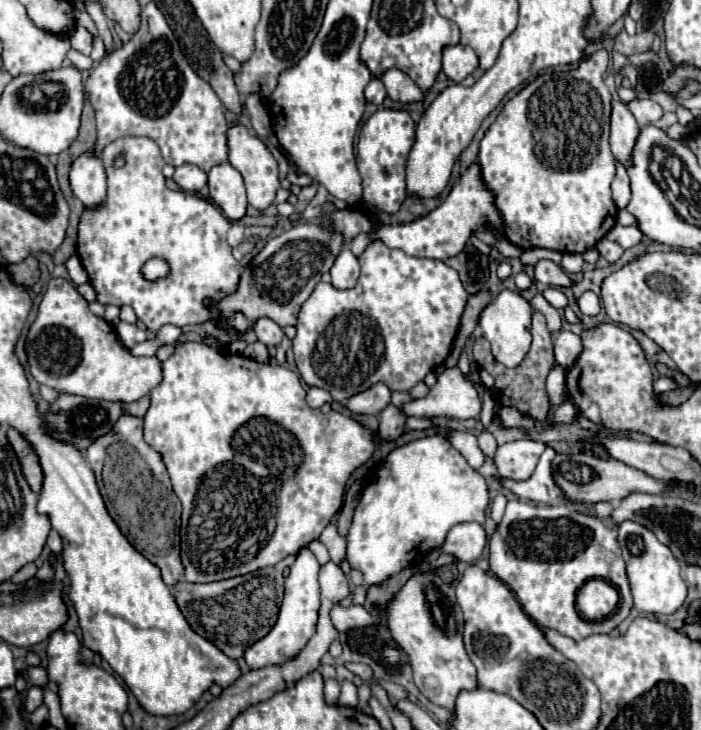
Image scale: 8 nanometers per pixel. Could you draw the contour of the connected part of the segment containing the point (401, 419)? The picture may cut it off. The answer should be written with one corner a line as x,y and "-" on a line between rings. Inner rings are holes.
389,404
381,414
379,414
379,432
377,438
389,440
389,438
397,438
405,432
405,416
401,414
401,410
393,404

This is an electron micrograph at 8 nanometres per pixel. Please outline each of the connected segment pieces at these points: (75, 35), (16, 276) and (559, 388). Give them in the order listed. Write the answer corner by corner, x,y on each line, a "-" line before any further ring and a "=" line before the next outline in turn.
75,26
73,30
71,30
71,34
69,34
69,40
71,40
71,46
75,48
75,50
79,50
81,54
87,54
89,56
89,52
91,52
91,34
83,28
83,26
=
25,258
21,264
13,264
13,266
7,266
11,278
17,282
17,284
23,284
27,288
31,288
37,278
39,278
39,268
37,268
37,260
35,258
=
555,366
547,376
547,394
551,404
559,404
565,400
565,368

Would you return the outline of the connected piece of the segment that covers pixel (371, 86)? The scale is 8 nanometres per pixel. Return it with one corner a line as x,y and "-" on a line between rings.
373,78
369,84
367,84
367,88
365,88
365,98
367,98
367,102
373,102
373,104
377,104
377,106
381,106
383,104
383,100
385,100
385,86
383,86
383,82
379,80
379,78

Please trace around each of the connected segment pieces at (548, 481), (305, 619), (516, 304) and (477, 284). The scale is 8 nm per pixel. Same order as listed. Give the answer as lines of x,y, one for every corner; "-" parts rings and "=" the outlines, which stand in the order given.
547,448
541,458
539,464
533,472
533,476
525,482
515,482
515,480
505,480
503,484
507,488
511,488
511,492
523,500
533,500
533,502
543,502
543,504
567,504
569,500
565,498
565,494
561,494
561,488
557,486
557,482
553,482
553,470
551,470
551,462
555,458
555,452
551,448
=
303,548
297,554
295,564
291,566
291,574
285,578
285,596
283,596
277,624
271,628
271,632
265,638
257,640
253,646
249,646
245,650
245,662
249,664
249,668
263,668
263,666
279,664
279,662
295,656
307,644
307,640
315,634
317,610
319,610
317,572
319,572
317,558
307,548
=
501,290
491,304
485,306
485,310
479,316
479,326
483,330
483,336
491,344
491,352
497,362
505,364
507,368
515,368
521,364
525,354
529,352
531,346
531,306
529,302
513,290
=
467,244
461,254
445,260
445,264
459,272
461,282
469,294
475,294
485,288
489,280
489,260
473,244

